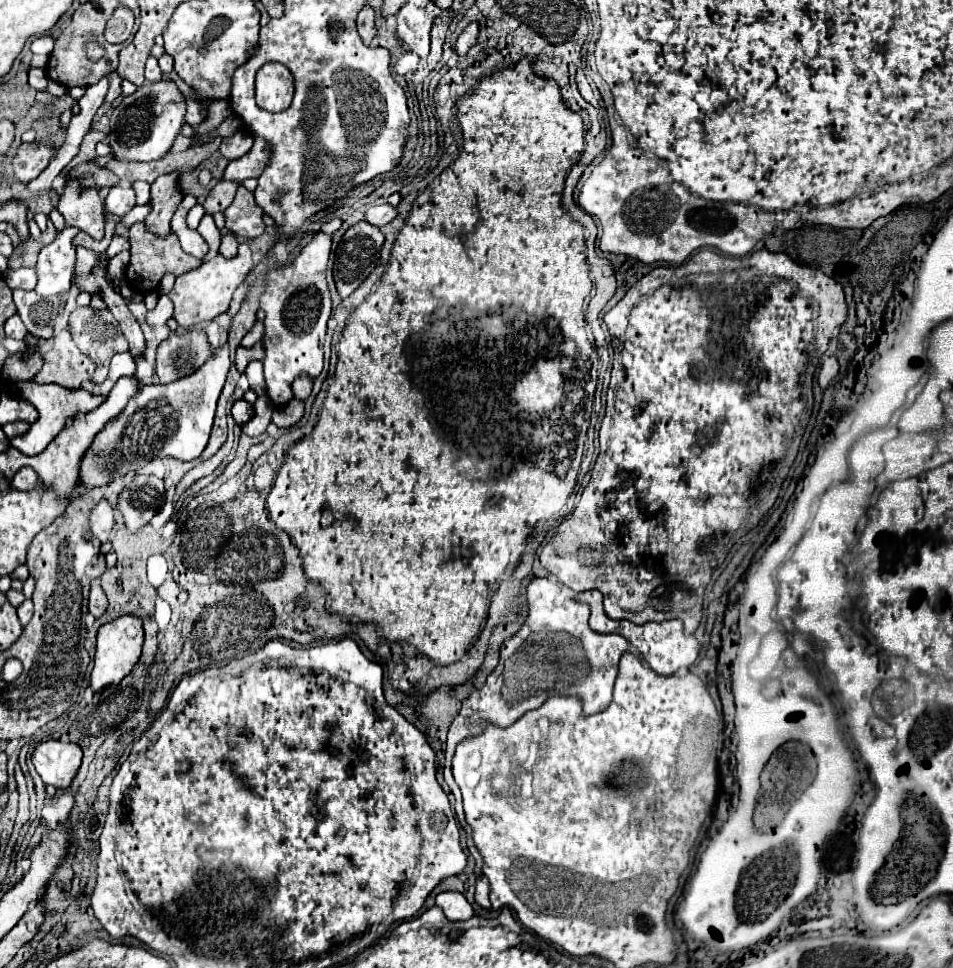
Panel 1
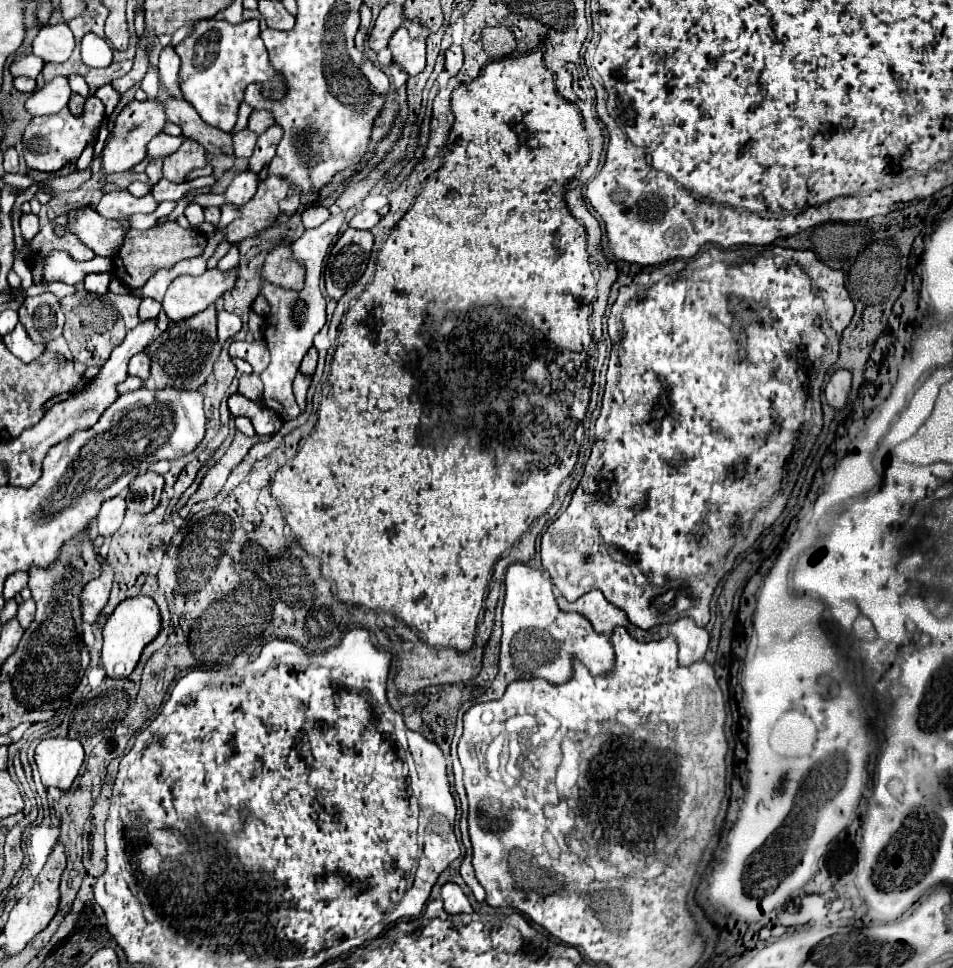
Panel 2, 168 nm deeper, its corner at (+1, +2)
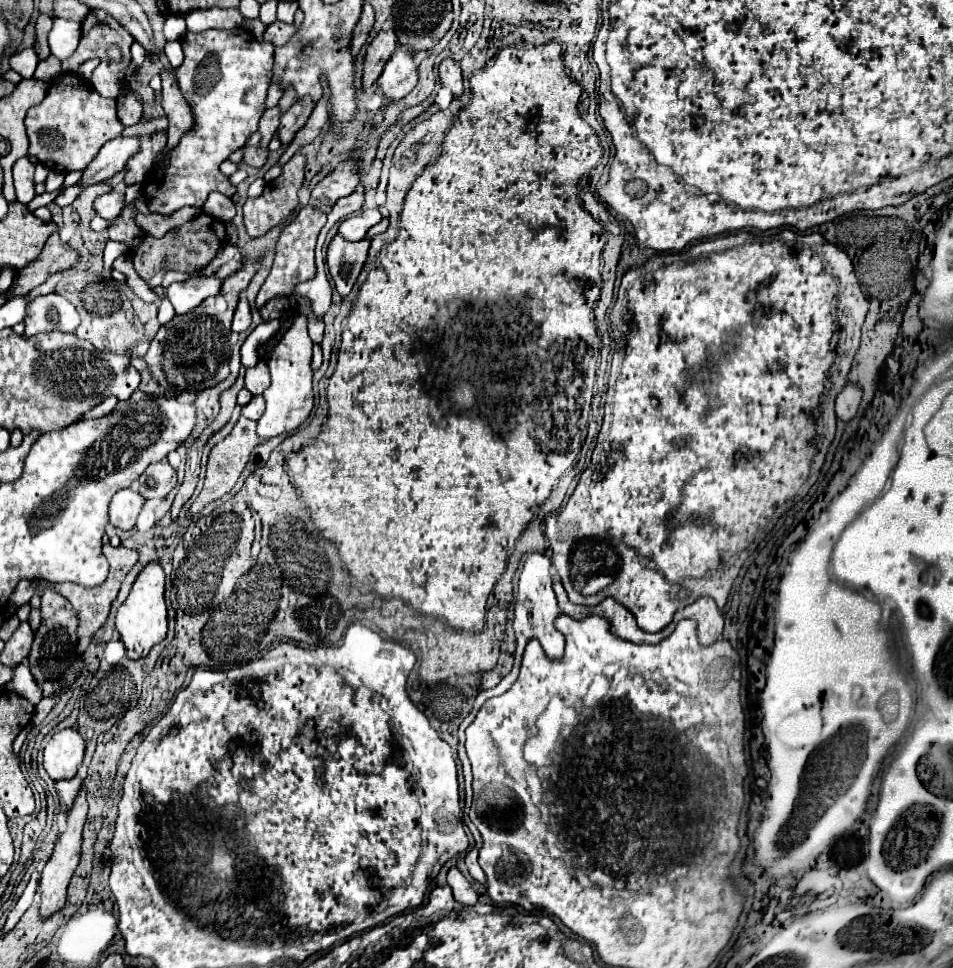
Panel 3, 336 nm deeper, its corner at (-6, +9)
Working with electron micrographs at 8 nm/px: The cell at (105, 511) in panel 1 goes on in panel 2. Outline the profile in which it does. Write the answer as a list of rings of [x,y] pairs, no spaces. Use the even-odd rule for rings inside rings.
[[[115,496],[111,500],[105,500],[101,506],[101,512],[97,516],[97,526],[99,526],[99,534],[101,536],[111,536],[119,530],[123,516],[125,516],[127,504],[121,496]]]

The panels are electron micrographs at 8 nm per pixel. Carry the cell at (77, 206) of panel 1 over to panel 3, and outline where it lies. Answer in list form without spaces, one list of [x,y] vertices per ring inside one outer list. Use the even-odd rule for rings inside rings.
[[[118,217],[118,219],[114,219],[112,223],[110,223],[110,227],[106,229],[106,235],[108,235],[108,239],[112,239],[112,241],[122,241],[122,243],[126,243],[128,247],[136,247],[138,243],[140,243],[140,239],[142,239],[142,231],[138,229],[138,225],[134,223],[134,219],[122,219],[122,217]]]

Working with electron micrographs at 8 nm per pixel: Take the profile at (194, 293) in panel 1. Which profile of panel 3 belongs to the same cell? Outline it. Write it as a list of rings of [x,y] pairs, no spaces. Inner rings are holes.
[[[204,275],[204,277],[190,277],[180,283],[172,283],[166,289],[166,297],[170,299],[174,311],[178,315],[184,315],[192,309],[196,309],[206,297],[218,295],[222,287],[222,279],[216,275]]]

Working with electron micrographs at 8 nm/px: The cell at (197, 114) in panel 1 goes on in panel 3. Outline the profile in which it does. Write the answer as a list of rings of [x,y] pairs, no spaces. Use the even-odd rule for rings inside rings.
[[[168,41],[166,47],[164,47],[164,53],[168,55],[172,67],[178,67],[178,65],[182,63],[182,59],[184,59],[184,55],[182,55],[182,47],[180,47],[180,41]]]

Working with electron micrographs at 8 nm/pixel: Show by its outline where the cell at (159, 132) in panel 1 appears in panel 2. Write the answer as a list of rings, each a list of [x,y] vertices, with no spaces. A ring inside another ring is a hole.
[[[133,100],[131,104],[127,104],[121,114],[117,116],[115,128],[109,132],[105,146],[103,146],[103,170],[105,174],[117,174],[117,172],[127,172],[131,170],[135,164],[139,164],[145,158],[145,146],[147,142],[159,134],[165,126],[167,118],[165,118],[165,106],[157,100],[145,100],[145,102],[137,102]]]

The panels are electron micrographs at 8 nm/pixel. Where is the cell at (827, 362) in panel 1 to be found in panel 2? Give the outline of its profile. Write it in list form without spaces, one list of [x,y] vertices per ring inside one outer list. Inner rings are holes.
[[[837,370],[829,378],[825,386],[825,400],[831,408],[843,410],[847,406],[847,396],[851,390],[851,372],[849,370]]]

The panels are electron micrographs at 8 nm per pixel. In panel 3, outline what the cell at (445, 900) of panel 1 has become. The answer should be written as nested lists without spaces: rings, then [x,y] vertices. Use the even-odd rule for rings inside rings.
[[[452,867],[448,871],[448,885],[452,887],[454,899],[458,903],[462,903],[462,905],[476,905],[478,903],[478,893],[472,889],[470,881],[456,867]]]

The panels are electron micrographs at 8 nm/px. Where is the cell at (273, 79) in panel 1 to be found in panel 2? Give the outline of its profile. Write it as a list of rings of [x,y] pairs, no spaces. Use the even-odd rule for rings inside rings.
[[[199,20],[195,32],[187,36],[175,52],[181,58],[179,70],[179,88],[183,100],[189,102],[203,122],[231,132],[237,122],[237,108],[243,102],[245,88],[253,82],[261,82],[265,86],[267,96],[281,96],[279,78],[273,74],[269,64],[269,56],[265,52],[263,40],[259,38],[259,22],[249,20],[237,26],[231,26],[225,20]]]

